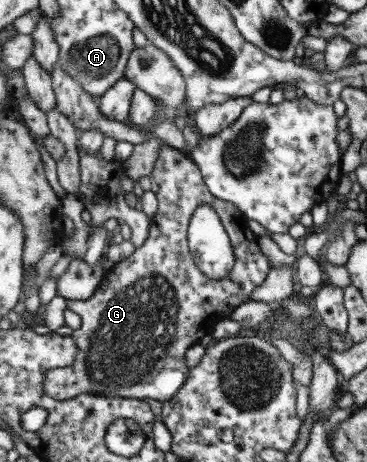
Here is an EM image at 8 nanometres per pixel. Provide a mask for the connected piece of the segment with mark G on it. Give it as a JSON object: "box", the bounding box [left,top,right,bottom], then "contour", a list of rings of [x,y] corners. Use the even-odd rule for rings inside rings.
{"box":[46,143,271,403],"contour":[[[163,143],[161,148],[159,148],[159,159],[155,164],[153,173],[149,177],[151,188],[159,200],[159,210],[155,216],[150,218],[150,227],[149,233],[145,242],[140,246],[139,249],[136,249],[129,257],[119,261],[115,266],[111,267],[111,271],[106,273],[106,276],[103,278],[103,282],[99,285],[98,290],[93,297],[89,300],[69,300],[69,310],[73,310],[77,314],[81,315],[83,326],[81,328],[74,330],[73,336],[77,346],[79,346],[79,353],[75,357],[75,363],[67,367],[54,368],[46,375],[46,392],[48,396],[51,396],[54,400],[67,401],[72,398],[77,398],[81,394],[94,394],[105,397],[112,398],[131,398],[131,399],[140,399],[147,401],[155,400],[163,403],[165,401],[172,400],[178,393],[179,390],[182,390],[182,386],[186,384],[187,378],[189,377],[190,371],[192,370],[185,360],[185,354],[187,350],[193,346],[193,344],[199,343],[199,340],[203,336],[210,334],[211,327],[215,322],[221,322],[225,318],[231,316],[231,312],[234,312],[238,306],[241,306],[246,301],[249,301],[251,294],[265,282],[265,278],[269,277],[271,272],[271,260],[261,252],[261,246],[259,246],[259,235],[255,234],[249,224],[247,224],[247,216],[243,216],[240,208],[237,208],[237,205],[230,203],[229,201],[221,200],[217,198],[213,192],[209,192],[207,186],[205,186],[205,178],[201,176],[201,170],[199,166],[193,162],[184,149],[179,147],[171,146],[170,144]],[[201,204],[207,204],[212,206],[217,214],[220,217],[220,220],[228,233],[230,238],[230,244],[234,249],[234,254],[236,255],[235,267],[233,271],[229,273],[229,278],[225,279],[214,279],[209,277],[203,269],[199,269],[199,265],[193,260],[193,254],[189,253],[189,242],[187,242],[187,228],[189,228],[189,220],[195,215],[195,208]]]}

